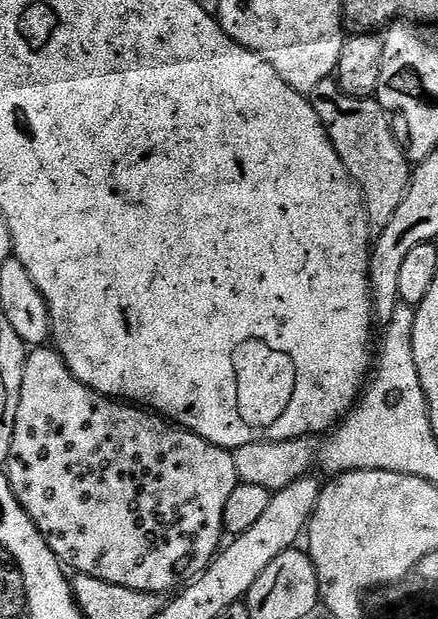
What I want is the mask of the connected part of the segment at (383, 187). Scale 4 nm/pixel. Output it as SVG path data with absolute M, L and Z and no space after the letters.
M333 79L317 84L307 96L311 107L315 107L343 167L347 167L353 181L361 188L369 214L370 230L385 229L391 215L395 215L395 207L403 203L411 176L411 162L396 141L385 108L373 97L347 95Z

